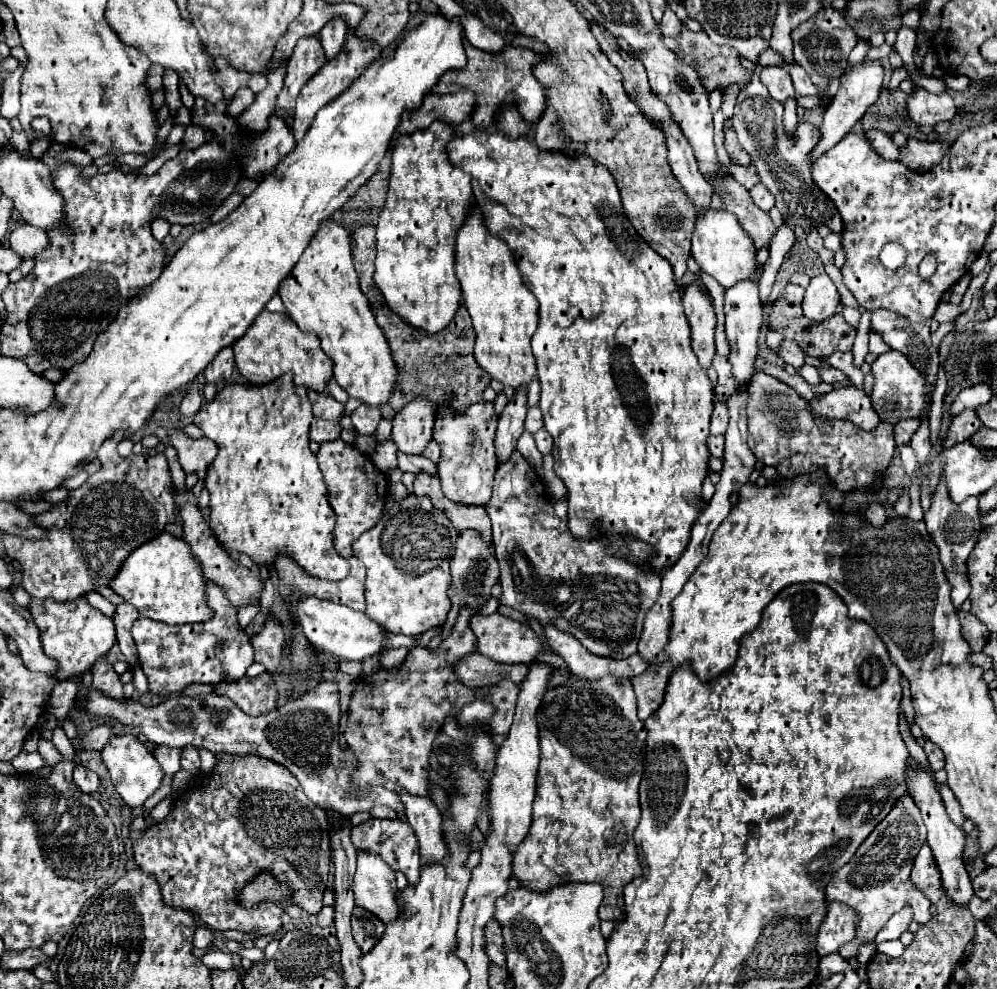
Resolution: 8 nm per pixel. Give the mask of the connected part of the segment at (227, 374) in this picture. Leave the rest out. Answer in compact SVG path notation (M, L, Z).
M227 347L223 349L223 353L219 353L219 357L215 357L215 361L205 369L205 383L217 383L223 385L231 379L235 367L235 357L233 357L233 349Z

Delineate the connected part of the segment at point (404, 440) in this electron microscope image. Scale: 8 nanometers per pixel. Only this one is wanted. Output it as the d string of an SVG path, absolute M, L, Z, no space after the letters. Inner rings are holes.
M423 401L407 405L403 413L393 417L393 441L397 449L407 455L421 455L433 439L433 423L431 405L423 405Z

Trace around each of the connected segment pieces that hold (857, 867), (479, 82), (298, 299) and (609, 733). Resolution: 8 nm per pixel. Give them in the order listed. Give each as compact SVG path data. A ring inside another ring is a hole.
M905 793L899 797L893 805L893 809L887 813L887 817L871 831L871 835L859 845L857 853L851 857L847 865L843 865L829 881L827 885L827 901L845 903L851 907L857 915L857 927L855 927L855 939L839 949L839 955L849 961L859 955L861 945L871 943L877 935L877 931L891 919L893 913L901 911L905 905L909 905L915 913L915 921L919 925L925 925L931 915L929 907L931 901L913 885L911 881L911 867L917 851L925 843L925 829L919 807L913 803L913 799Z
M467 39L463 41L463 45L465 45L465 53L467 53L465 69L443 75L433 91L435 93L455 93L457 89L471 89L477 95L477 109L471 117L471 121L477 129L489 131L495 125L495 117L497 117L495 113L503 107L503 101L509 95L515 97L515 105L517 105L517 111L523 117L523 121L535 125L541 119L543 111L547 109L545 87L533 75L533 67L541 61L541 57L523 47L505 47L501 53L491 55L491 53L471 47L467 43Z
M327 221L327 225L323 225L323 229L319 229L319 233L313 237L311 245L305 249L305 253L297 261L295 269L283 279L283 283L279 287L279 295L285 303L291 319L297 323L297 327L301 331L313 331L319 337L321 349L333 361L335 381L349 393L349 397L355 397L369 407L383 407L395 389L397 367L391 357L387 339L373 317L373 309L371 309L367 297L359 289L357 273L353 269L349 237L351 237L349 231L341 223Z
M613 675L589 681L589 679L571 679L567 681L567 685L549 689L543 695L541 707L537 711L537 723L539 723L539 747L541 747L541 761L539 761L539 771L537 771L537 795L533 801L533 821L529 827L529 833L525 837L525 841L519 845L519 849L515 851L513 857L513 875L515 879L523 881L525 887L529 891L539 891L539 893L547 893L549 889L557 887L557 885L565 885L565 883L599 883L605 889L605 899L599 907L599 917L603 921L623 921L625 917L625 905L623 905L623 887L633 881L635 877L641 877L643 869L635 851L635 843L633 843L633 831L639 823L641 811L639 811L639 781L643 775L643 759L645 759L645 737L647 737L647 729L645 723L639 721L637 717L637 705L635 705L635 693L633 687L627 679L615 679Z

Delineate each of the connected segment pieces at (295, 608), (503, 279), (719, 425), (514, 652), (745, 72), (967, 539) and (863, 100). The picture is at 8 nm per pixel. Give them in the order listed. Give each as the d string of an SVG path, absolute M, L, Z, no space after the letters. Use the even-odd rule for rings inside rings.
M307 597L307 601L299 601L297 605L291 605L291 617L303 627L305 637L311 641L311 645L317 651L323 651L341 659L363 661L365 657L377 655L385 645L385 629L377 621L373 621L361 611L349 609L343 605Z
M477 207L467 217L463 229L459 229L455 269L463 289L463 305L471 315L477 335L477 363L491 379L505 387L519 389L529 385L537 375L535 357L531 353L531 337L537 329L537 301L523 285L507 243L487 231Z
M715 403L713 413L711 413L711 435L719 435L727 431L727 405L725 403Z
M493 613L489 617L483 617L483 615L471 617L471 629L475 629L479 653L489 659L495 659L501 663L533 663L535 657L543 653L543 643L529 625L515 621L511 617L505 617L501 613Z
M683 23L683 29L681 29L681 35L679 35L679 47L675 49L675 55L697 71L697 77L703 83L707 93L711 93L711 91L725 93L733 85L739 87L739 91L743 91L751 83L751 77L753 77L753 69L745 69L741 65L741 57L739 57L739 53L735 53L735 49L715 45L707 37L705 31L691 31L685 23Z
M939 485L939 493L935 493L935 497L931 499L931 509L925 513L925 523L931 535L931 541L935 541L939 549L939 559L943 563L943 571L947 573L947 581L951 585L951 603L955 609L959 609L971 591L971 585L967 581L967 557L971 549L975 547L975 541L981 533L977 501L967 501L963 505L951 505L951 501L947 501L947 489Z
M877 59L875 61L861 61L859 65L855 65L849 73L845 73L841 77L841 87L835 93L833 101L827 105L827 111L823 115L823 123L819 127L821 129L821 141L819 141L819 145L811 153L813 159L821 157L827 149L831 149L833 145L837 145L837 141L841 137L845 137L845 133L849 133L853 129L853 125L865 115L867 107L871 107L877 101L879 91L883 87L883 77L885 77L883 75L883 65Z

